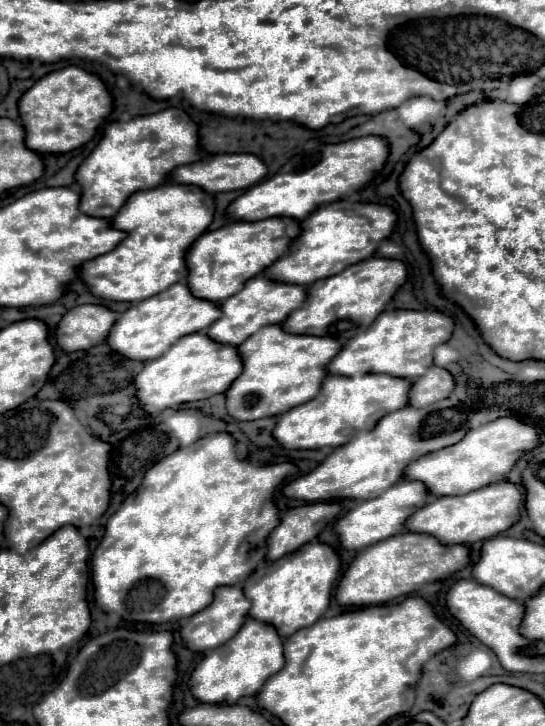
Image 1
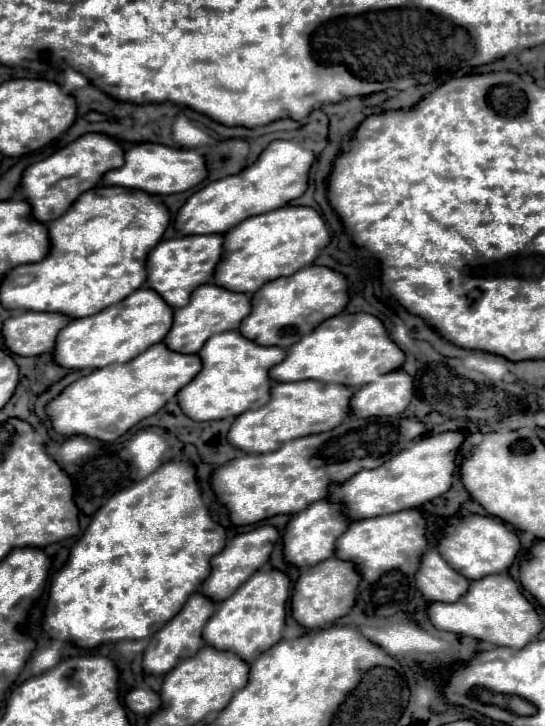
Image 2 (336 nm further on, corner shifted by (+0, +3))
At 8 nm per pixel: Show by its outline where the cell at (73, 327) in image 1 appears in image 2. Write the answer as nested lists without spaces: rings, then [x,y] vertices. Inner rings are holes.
[[[15,313],[3,325],[5,345],[23,357],[53,351],[57,333],[69,321],[71,317],[61,317],[61,313]]]

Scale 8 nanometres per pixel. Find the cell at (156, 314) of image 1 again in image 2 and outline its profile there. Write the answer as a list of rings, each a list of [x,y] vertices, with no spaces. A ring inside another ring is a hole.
[[[141,287],[121,303],[103,309],[97,315],[73,319],[61,329],[57,335],[55,361],[67,369],[101,369],[125,363],[137,357],[137,353],[143,353],[149,345],[161,343],[165,329],[169,329],[169,317],[173,317],[173,307],[169,307],[151,287]]]

